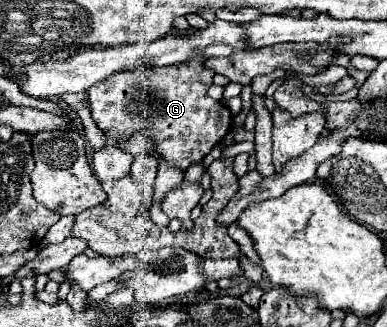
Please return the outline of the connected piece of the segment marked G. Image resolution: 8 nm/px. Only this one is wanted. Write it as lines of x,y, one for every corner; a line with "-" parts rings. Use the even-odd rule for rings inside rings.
202,61
118,73
118,77
110,77
110,81
88,89
92,119
102,131
122,141
138,131
146,131
154,141
152,153
156,159
166,159
180,169
188,169
188,165
202,161
232,129
228,107
208,95
212,77
214,73
202,69

